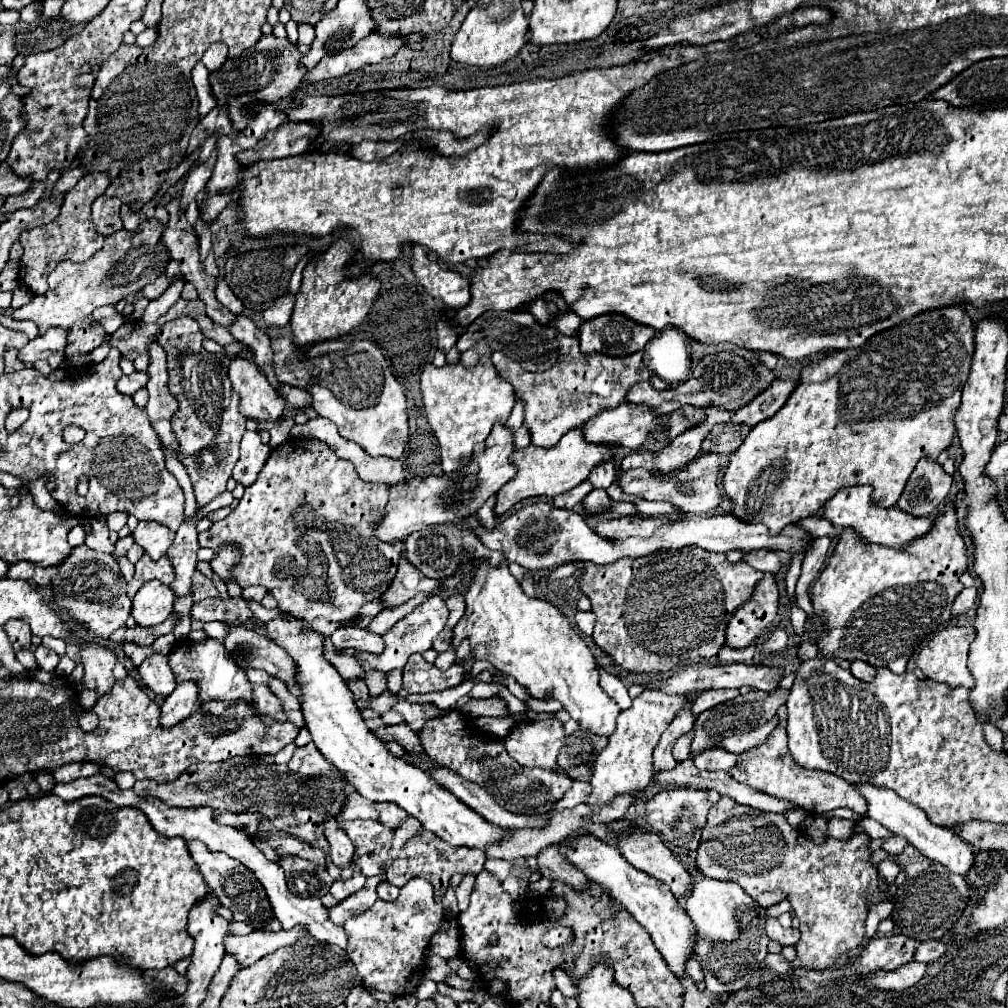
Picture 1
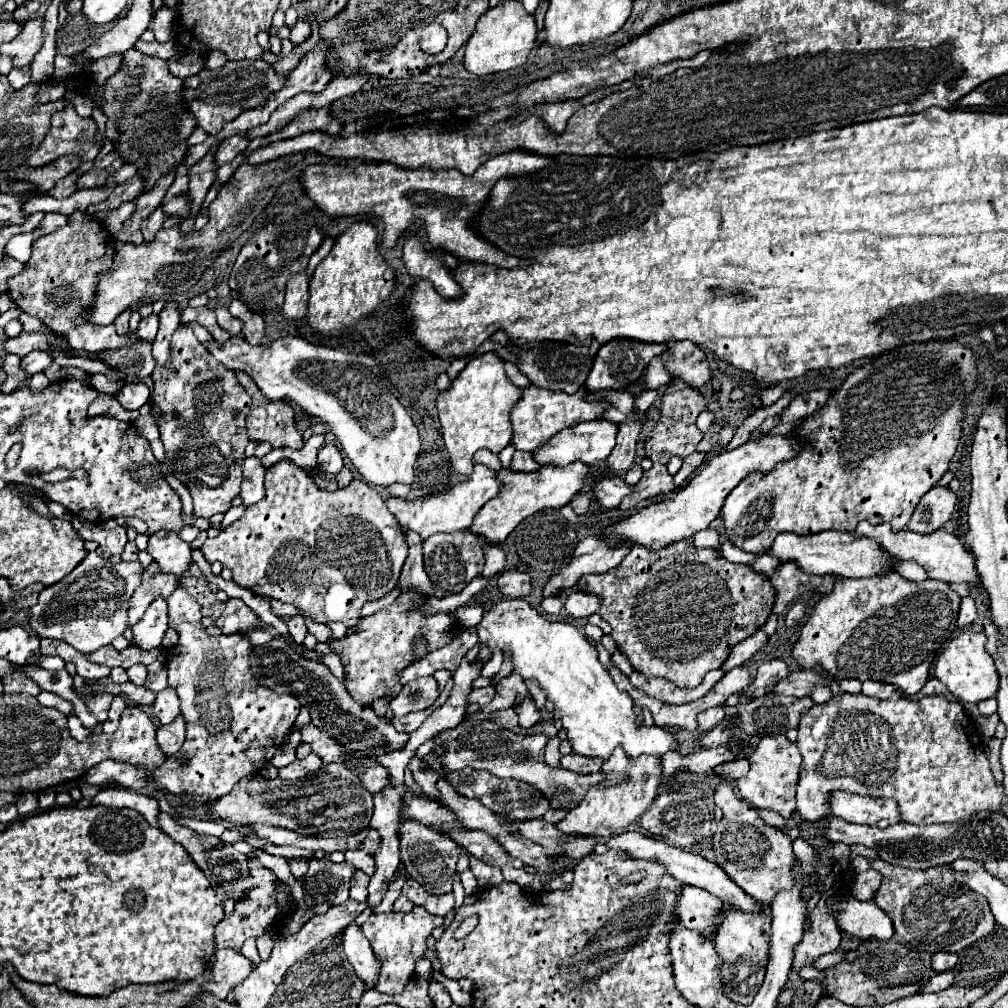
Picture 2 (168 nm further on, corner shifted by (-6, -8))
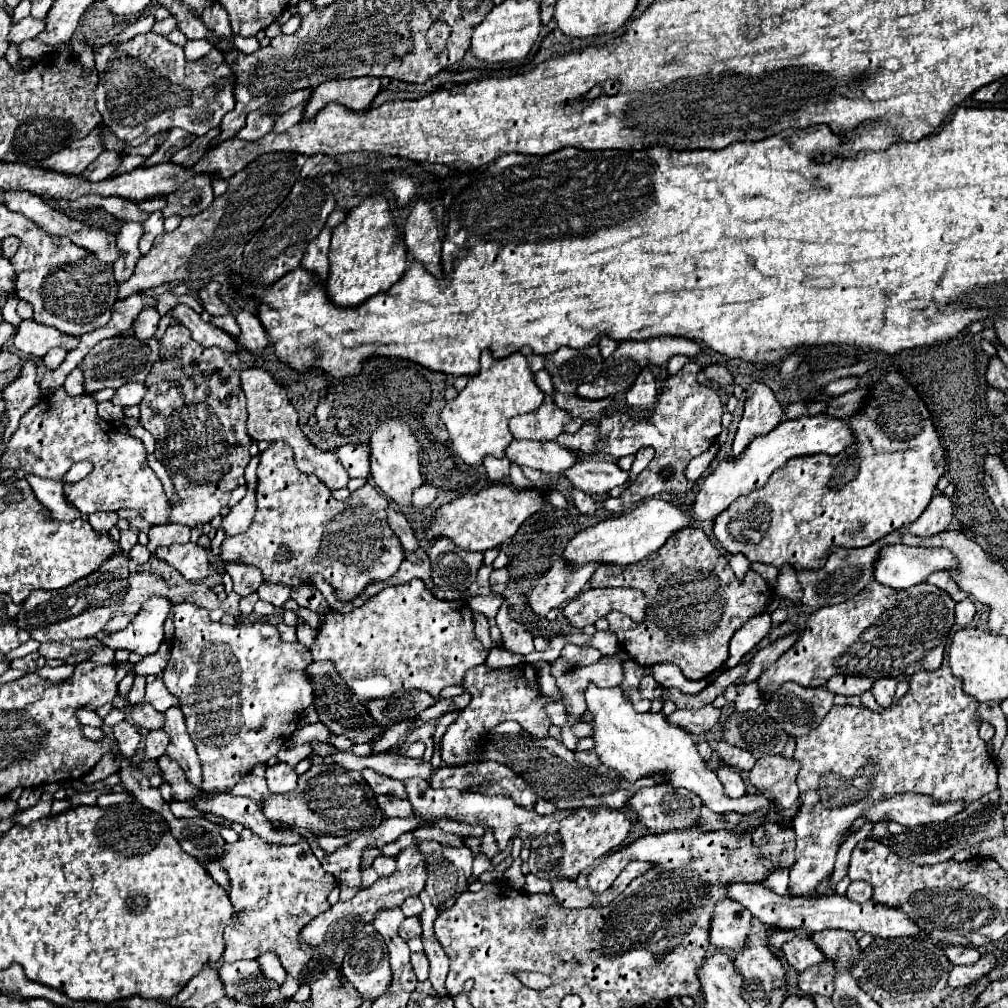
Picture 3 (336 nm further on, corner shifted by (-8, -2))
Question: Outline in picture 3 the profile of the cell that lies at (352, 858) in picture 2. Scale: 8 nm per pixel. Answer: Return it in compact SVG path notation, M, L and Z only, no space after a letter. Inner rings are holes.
M380 855L380 857L374 859L372 869L374 869L380 877L388 877L388 875L392 875L392 873L396 871L396 861L394 861L394 857L384 857L384 855Z

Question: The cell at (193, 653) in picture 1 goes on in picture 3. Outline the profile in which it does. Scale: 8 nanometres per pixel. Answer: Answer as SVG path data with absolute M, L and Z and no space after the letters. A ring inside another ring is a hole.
M174 603L172 617L176 633L162 679L180 699L202 765L202 789L230 791L256 763L268 761L290 741L300 713L312 705L312 685L304 673L312 653L300 643L284 643L270 623L214 623L206 609L192 603Z

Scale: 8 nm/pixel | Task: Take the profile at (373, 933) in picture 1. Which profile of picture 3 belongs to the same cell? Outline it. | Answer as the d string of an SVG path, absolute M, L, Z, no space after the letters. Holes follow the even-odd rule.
M406 917L400 925L400 937L404 941L410 941L412 937L420 937L422 935L422 923L420 917Z

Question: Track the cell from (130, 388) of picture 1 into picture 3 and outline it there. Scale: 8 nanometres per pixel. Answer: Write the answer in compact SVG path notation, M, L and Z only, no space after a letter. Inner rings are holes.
M126 383L116 391L116 395L112 397L112 403L122 405L122 407L138 405L138 401L142 401L144 395L146 395L146 385L144 383Z

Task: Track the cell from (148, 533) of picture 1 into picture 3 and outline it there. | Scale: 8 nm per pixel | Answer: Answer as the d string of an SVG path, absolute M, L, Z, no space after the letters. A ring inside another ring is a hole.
M186 543L186 545L168 545L168 547L158 547L154 553L158 559L166 561L168 565L172 565L176 571L180 571L186 579L202 579L206 577L208 571L208 555L206 549L194 543Z

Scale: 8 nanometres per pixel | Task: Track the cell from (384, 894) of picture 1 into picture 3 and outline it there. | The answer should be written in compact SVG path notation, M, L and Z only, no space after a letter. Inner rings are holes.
M418 895L414 897L406 897L404 903L402 903L402 911L406 917L412 917L412 915L420 915L422 913L422 901Z

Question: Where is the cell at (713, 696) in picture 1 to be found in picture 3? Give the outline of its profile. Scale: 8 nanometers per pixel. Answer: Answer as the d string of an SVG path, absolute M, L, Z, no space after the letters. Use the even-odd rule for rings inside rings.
M704 705L698 711L676 711L668 717L668 721L672 725L680 725L682 729L686 729L692 735L704 735L708 733L720 719L722 709L716 709L714 705Z

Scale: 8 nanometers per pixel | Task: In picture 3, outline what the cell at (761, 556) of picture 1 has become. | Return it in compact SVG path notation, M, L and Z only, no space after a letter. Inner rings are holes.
M902 529L892 533L892 535L886 535L884 539L880 539L878 543L872 543L870 547L860 547L860 549L836 549L836 553L832 553L828 557L828 561L824 563L824 567L820 569L800 569L796 571L796 577L798 577L798 583L802 587L802 603L808 603L812 607L824 607L824 605L836 605L836 603L842 603L846 601L848 597L854 597L856 593L860 593L874 577L870 577L870 561L874 561L874 553L878 553L878 549L882 545L888 545L888 543L900 543L898 537L902 535Z

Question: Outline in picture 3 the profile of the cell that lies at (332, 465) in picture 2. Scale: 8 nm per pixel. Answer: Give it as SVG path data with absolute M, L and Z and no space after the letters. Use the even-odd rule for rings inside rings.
M340 445L334 449L334 455L344 465L350 477L368 477L370 449L366 449L364 445Z

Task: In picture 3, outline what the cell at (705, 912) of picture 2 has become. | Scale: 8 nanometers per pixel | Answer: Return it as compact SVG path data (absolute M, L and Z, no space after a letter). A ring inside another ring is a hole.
M720 899L710 921L710 943L724 951L740 951L752 927L752 913L732 899Z

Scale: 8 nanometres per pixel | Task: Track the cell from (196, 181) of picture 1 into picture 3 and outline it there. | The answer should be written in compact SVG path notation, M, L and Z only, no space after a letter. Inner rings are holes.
M254 111L246 119L246 125L236 133L236 137L242 141L258 141L260 137L272 131L272 125L274 125L274 117L268 117L268 113Z

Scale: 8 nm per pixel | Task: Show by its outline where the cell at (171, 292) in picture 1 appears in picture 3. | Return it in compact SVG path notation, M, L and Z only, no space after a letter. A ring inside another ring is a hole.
M148 307L148 309L142 309L140 315L136 317L134 321L134 331L136 331L136 337L152 337L156 333L156 327L158 327L158 321L160 321L160 315L154 307Z

